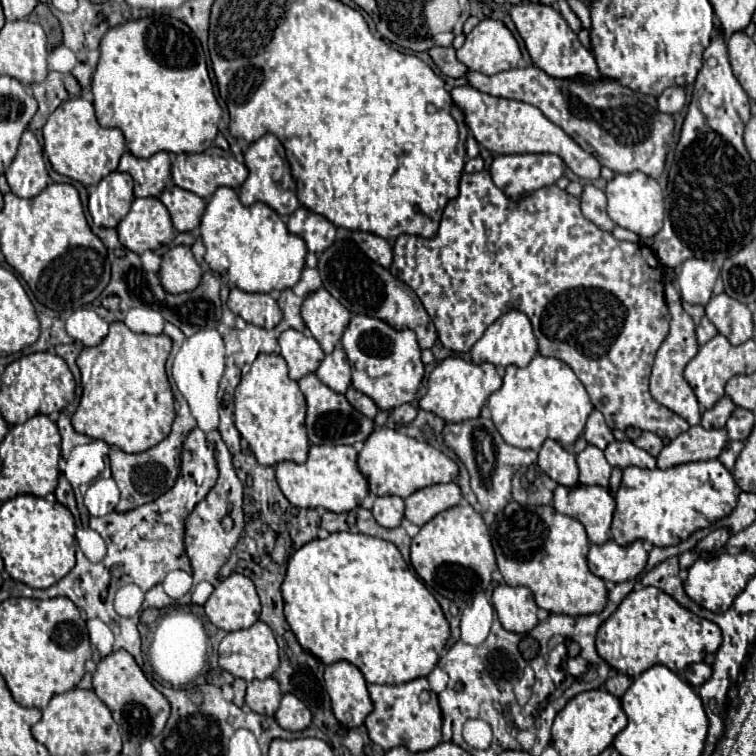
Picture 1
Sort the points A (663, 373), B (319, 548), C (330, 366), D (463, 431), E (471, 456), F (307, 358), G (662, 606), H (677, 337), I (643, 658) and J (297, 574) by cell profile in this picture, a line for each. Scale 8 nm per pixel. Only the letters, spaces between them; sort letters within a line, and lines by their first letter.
A H
B J
C
D E
F
G I

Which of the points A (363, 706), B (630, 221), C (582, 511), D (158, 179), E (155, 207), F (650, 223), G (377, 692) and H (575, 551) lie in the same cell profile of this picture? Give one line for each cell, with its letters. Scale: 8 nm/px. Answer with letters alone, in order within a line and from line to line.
A
B F
C
D
E
G
H

